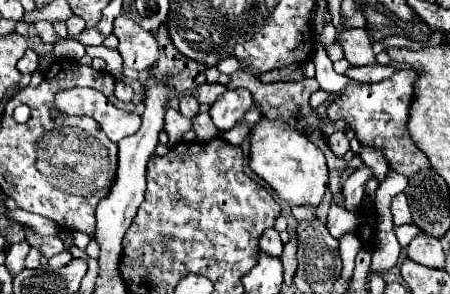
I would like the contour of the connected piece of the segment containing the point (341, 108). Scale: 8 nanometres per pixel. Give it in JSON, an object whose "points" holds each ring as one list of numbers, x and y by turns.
{"points":[[403,68,377,84,349,84,345,90,337,92,337,96,327,106,327,120,331,122,345,120,349,128,355,132,361,146,377,148,389,162,389,170,403,174,407,178,411,178,419,170,429,168,427,156,409,140,405,128,409,120,409,104,413,100,415,80,417,80,415,72]]}

